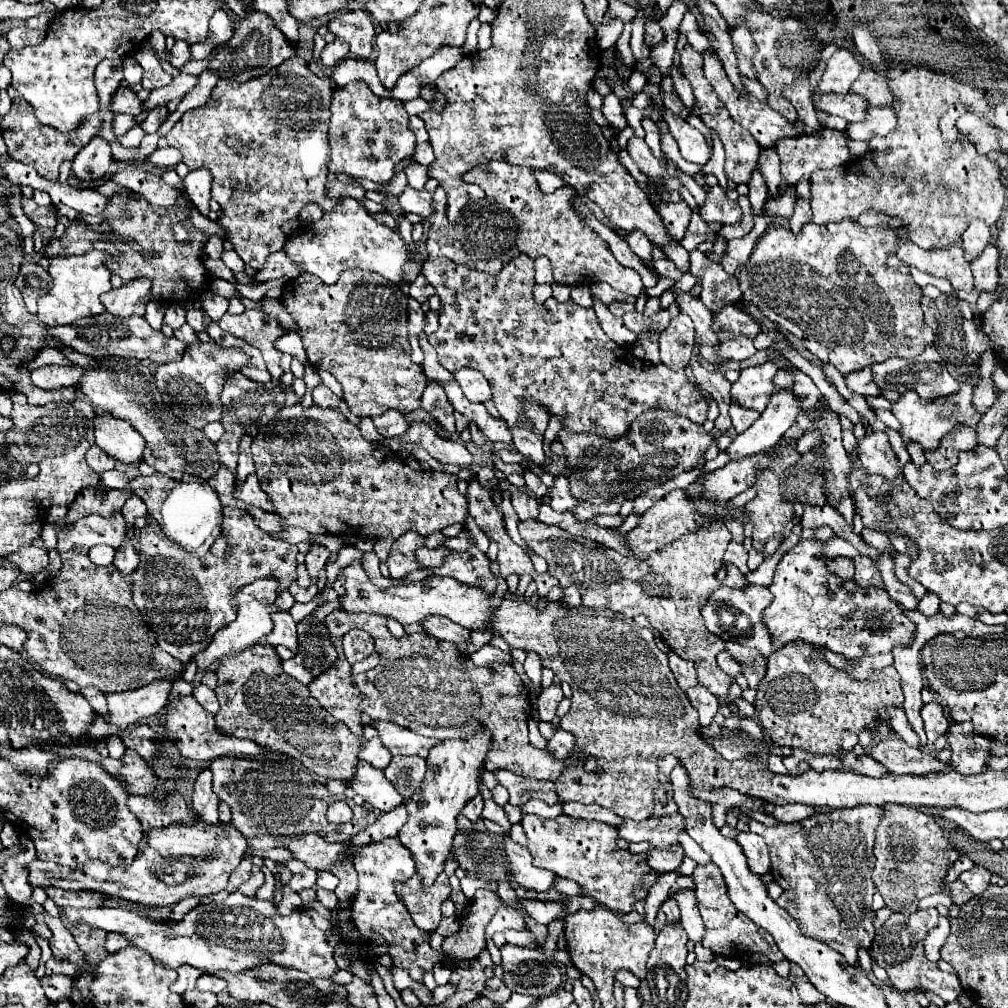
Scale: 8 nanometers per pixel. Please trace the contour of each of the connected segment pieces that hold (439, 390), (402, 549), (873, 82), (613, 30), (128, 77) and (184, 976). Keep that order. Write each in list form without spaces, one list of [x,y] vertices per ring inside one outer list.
[[[428,382],[428,386],[422,395],[422,408],[428,410],[442,428],[449,432],[455,432],[454,408],[452,402],[448,400],[442,384],[438,382]]]
[[[406,532],[404,536],[396,538],[390,550],[390,556],[386,560],[386,566],[390,570],[392,578],[402,578],[418,568],[422,568],[416,560],[416,550],[424,546],[424,536],[418,536],[416,532]]]
[[[864,70],[850,88],[856,94],[862,94],[870,106],[880,106],[892,102],[894,94],[890,92],[890,80],[876,70]]]
[[[614,20],[614,22],[608,22],[608,24],[602,24],[596,28],[596,38],[598,38],[598,44],[602,50],[608,50],[616,44],[616,40],[620,38],[622,34],[622,22],[620,20]]]
[[[126,60],[123,67],[124,80],[128,84],[138,84],[142,80],[142,66],[136,60]]]
[[[188,964],[180,966],[176,972],[178,972],[178,980],[172,984],[172,992],[176,992],[176,994],[184,994],[186,990],[192,990],[198,976],[202,974],[198,968],[192,968]]]

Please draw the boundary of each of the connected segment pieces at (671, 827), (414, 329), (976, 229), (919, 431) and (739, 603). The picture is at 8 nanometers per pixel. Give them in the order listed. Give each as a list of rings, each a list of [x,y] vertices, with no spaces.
[[[680,812],[664,816],[664,818],[648,818],[644,822],[626,820],[624,826],[618,828],[620,836],[626,842],[648,842],[654,848],[672,850],[678,846],[678,834],[686,832],[684,816]]]
[[[408,298],[408,320],[410,320],[410,334],[420,336],[426,326],[426,314],[420,308],[420,304],[412,298]]]
[[[972,220],[968,224],[968,228],[962,234],[962,246],[964,246],[964,256],[968,262],[976,260],[980,256],[980,252],[986,248],[986,244],[990,242],[992,236],[992,228],[982,222],[982,220]]]
[[[960,386],[960,390],[956,394],[950,396],[940,396],[934,398],[930,402],[922,402],[922,398],[914,392],[914,390],[906,390],[900,400],[894,404],[892,408],[894,416],[902,422],[902,438],[904,442],[914,440],[920,442],[922,448],[926,450],[936,450],[940,440],[952,432],[952,422],[962,422],[970,426],[970,418],[972,418],[972,426],[978,424],[978,418],[974,418],[974,404],[972,404],[972,394],[966,394],[966,388]]]
[[[746,586],[746,588],[718,588],[708,602],[704,604],[702,616],[706,622],[706,628],[730,642],[738,642],[742,646],[748,648],[756,648],[760,650],[764,656],[772,654],[772,636],[768,632],[768,628],[764,628],[764,608],[768,606],[768,594],[772,594],[768,588],[762,586]]]

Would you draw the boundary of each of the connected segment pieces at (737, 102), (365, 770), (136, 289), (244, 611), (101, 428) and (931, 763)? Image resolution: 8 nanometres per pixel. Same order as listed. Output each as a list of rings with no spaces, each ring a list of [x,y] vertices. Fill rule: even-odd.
[[[708,50],[708,52],[704,52],[702,56],[704,56],[704,76],[706,76],[706,80],[712,84],[712,88],[714,88],[716,94],[720,96],[720,100],[726,104],[730,116],[732,116],[738,124],[742,124],[742,126],[756,138],[756,142],[758,142],[762,148],[774,148],[774,146],[778,144],[778,140],[782,140],[782,138],[786,138],[786,136],[800,136],[800,134],[802,134],[804,126],[802,126],[802,120],[800,120],[800,118],[792,124],[792,122],[788,122],[784,116],[780,116],[778,112],[774,112],[772,108],[768,108],[768,104],[758,102],[754,96],[740,96],[740,92],[738,92],[738,90],[732,86],[732,82],[728,80],[728,76],[726,76],[726,72],[724,72],[724,66],[722,66],[722,62],[720,62],[720,58],[718,58],[716,52]]]
[[[364,760],[356,764],[352,778],[346,780],[344,784],[346,788],[352,788],[354,794],[360,794],[368,804],[382,812],[390,812],[398,804],[402,804],[402,796],[386,780],[384,772],[372,768],[370,764],[364,764]]]
[[[132,280],[120,288],[112,288],[102,296],[102,304],[106,312],[124,318],[124,316],[144,316],[144,308],[148,302],[150,280]]]
[[[258,600],[238,606],[238,618],[226,628],[218,630],[212,644],[192,656],[198,670],[208,670],[228,654],[240,654],[248,646],[260,642],[272,630],[272,614],[278,612],[276,604],[264,604]]]
[[[98,414],[94,420],[94,436],[96,446],[118,462],[134,464],[142,460],[146,442],[130,424],[124,424],[108,414]]]
[[[890,736],[870,748],[870,756],[884,764],[892,774],[928,776],[934,772],[950,772],[952,764],[944,764],[934,754],[910,748],[902,738]]]

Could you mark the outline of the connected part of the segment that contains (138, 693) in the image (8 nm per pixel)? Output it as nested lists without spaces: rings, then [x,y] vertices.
[[[162,676],[142,688],[134,688],[120,694],[108,694],[110,724],[104,722],[104,718],[100,716],[100,720],[92,724],[92,732],[88,732],[88,736],[84,738],[102,740],[116,736],[118,730],[124,730],[128,724],[134,724],[144,716],[160,712],[160,708],[164,708],[164,704],[168,702],[168,692],[172,684],[174,680],[170,676]]]

